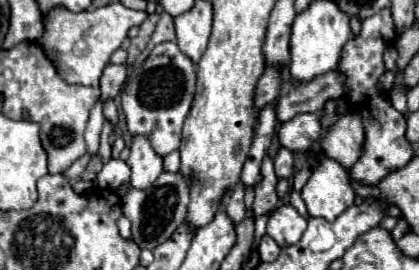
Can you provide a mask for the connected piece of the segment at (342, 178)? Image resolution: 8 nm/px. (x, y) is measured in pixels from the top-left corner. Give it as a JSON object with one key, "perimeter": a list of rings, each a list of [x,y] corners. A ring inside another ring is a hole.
{"perimeter":[[[309,150],[307,158],[309,158],[309,166],[311,166],[311,176],[301,190],[301,198],[305,200],[305,206],[307,206],[307,212],[311,218],[325,218],[325,220],[333,222],[355,202],[355,196],[357,196],[355,188],[351,186],[349,172],[337,160],[325,156],[323,150]]]}

